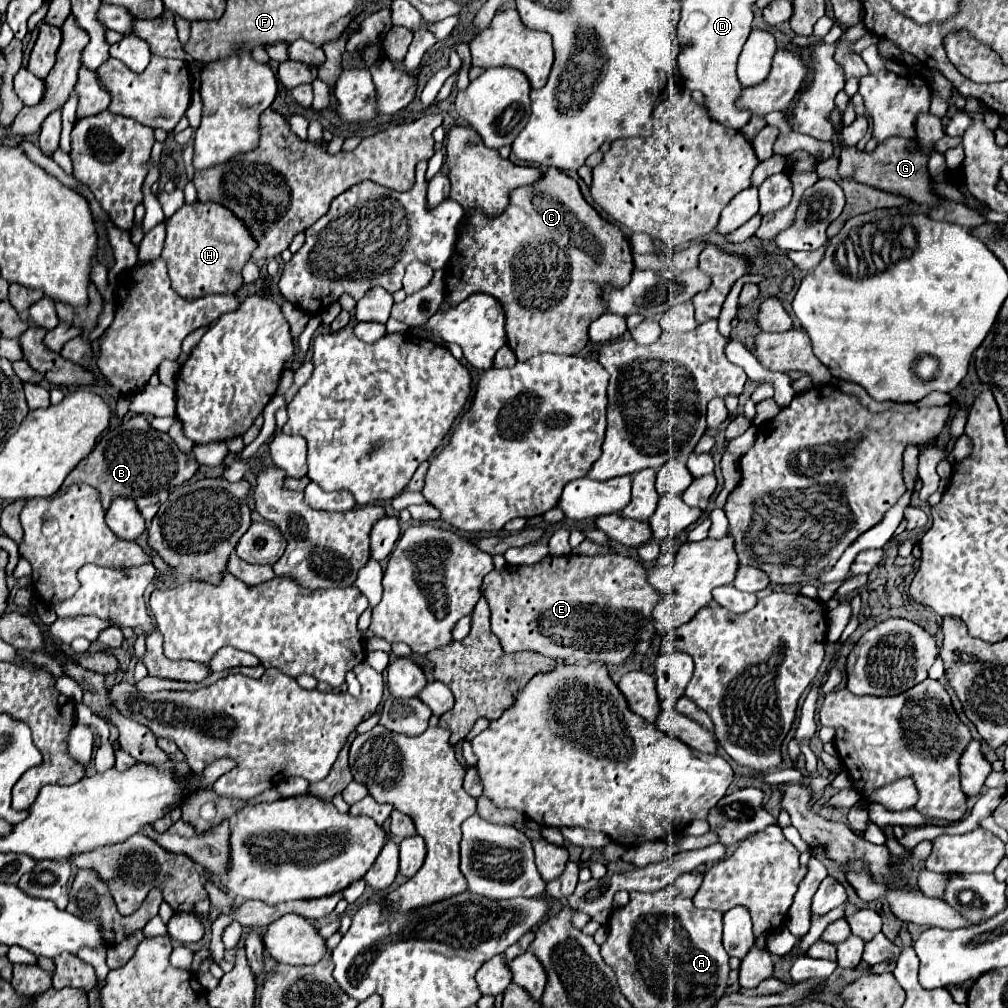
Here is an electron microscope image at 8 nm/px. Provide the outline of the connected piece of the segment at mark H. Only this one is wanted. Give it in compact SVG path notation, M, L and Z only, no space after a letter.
M212 202L184 204L166 220L166 242L162 260L168 266L172 288L188 300L204 294L234 294L242 284L242 268L256 250L252 234L228 208Z

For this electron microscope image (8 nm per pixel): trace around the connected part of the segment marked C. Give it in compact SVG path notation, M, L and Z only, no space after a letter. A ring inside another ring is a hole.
M550 168L544 176L530 186L516 188L510 194L510 206L498 218L486 218L482 212L468 214L468 224L460 228L456 252L446 268L446 298L440 308L454 306L470 294L486 292L500 300L506 310L508 346L518 362L542 352L578 354L588 344L588 326L604 314L600 288L604 284L624 286L630 282L632 246L622 230L606 222L582 196L574 178L558 168Z

